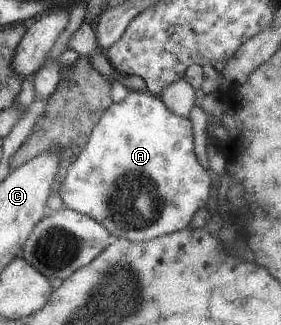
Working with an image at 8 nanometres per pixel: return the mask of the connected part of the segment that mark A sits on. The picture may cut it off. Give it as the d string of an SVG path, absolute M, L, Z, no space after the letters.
M145 89L138 91L128 90L128 94L126 94L124 100L120 100L120 102L116 102L115 104L110 103L110 106L100 115L100 118L98 118L96 124L92 127L84 146L78 151L76 158L74 158L70 166L66 169L62 177L62 182L60 182L60 186L58 187L57 195L61 198L62 207L80 212L80 214L92 218L100 226L104 226L108 234L111 234L116 239L140 242L186 228L192 218L192 214L198 208L205 206L208 196L210 196L210 176L208 176L206 169L202 168L198 163L196 155L194 155L193 146L192 129L190 128L190 121L188 119L174 116L170 110L164 108L164 104L160 102L159 96L154 96Z

